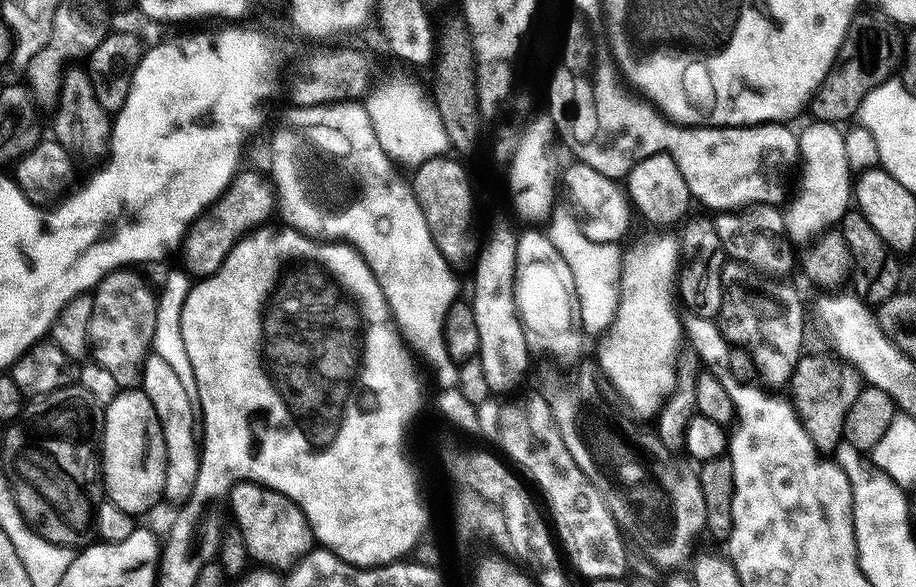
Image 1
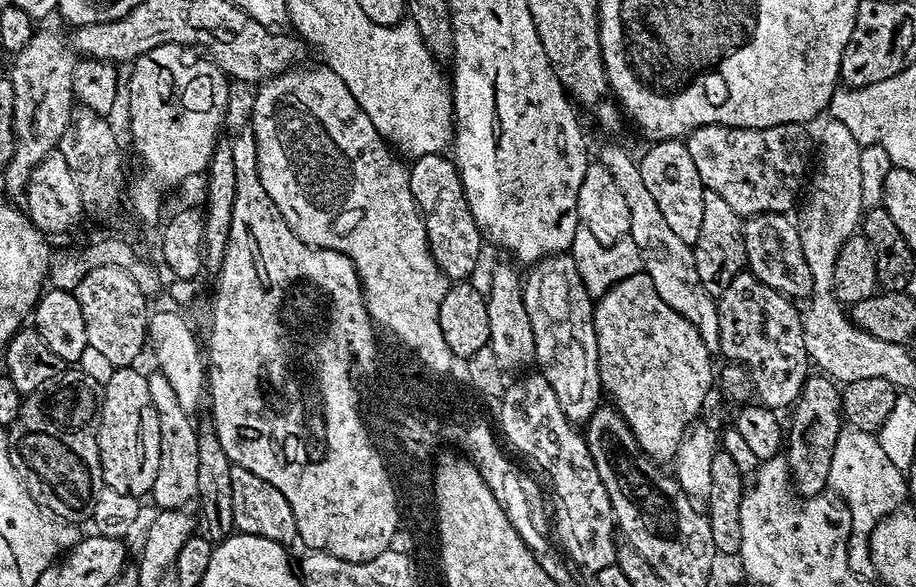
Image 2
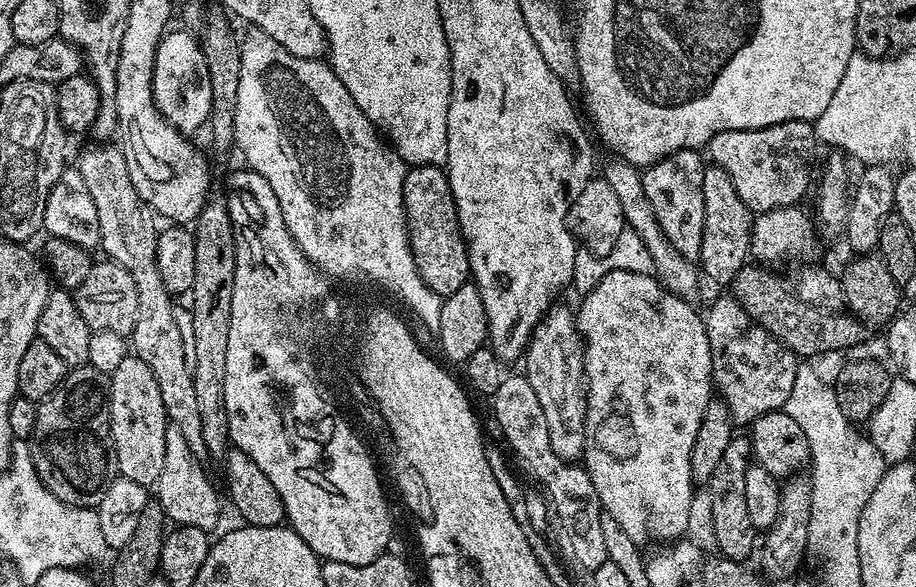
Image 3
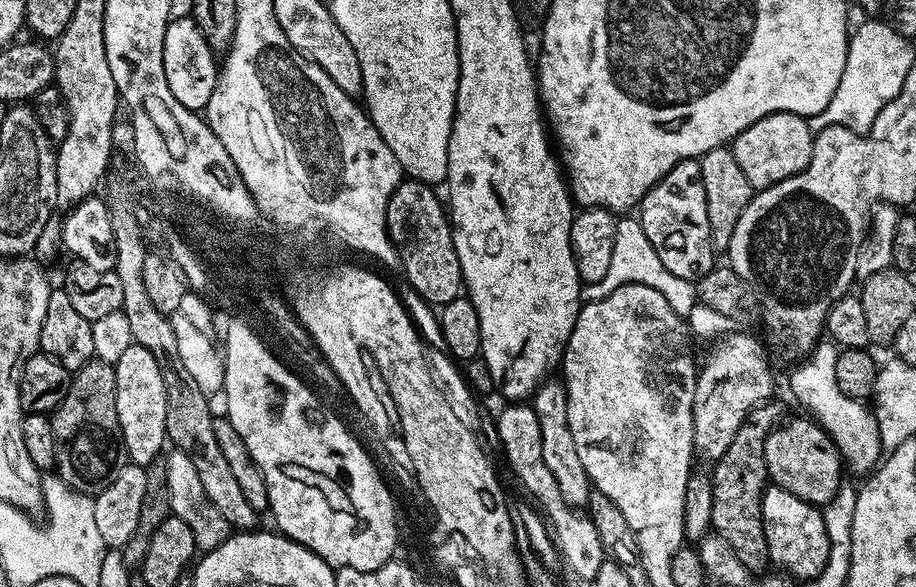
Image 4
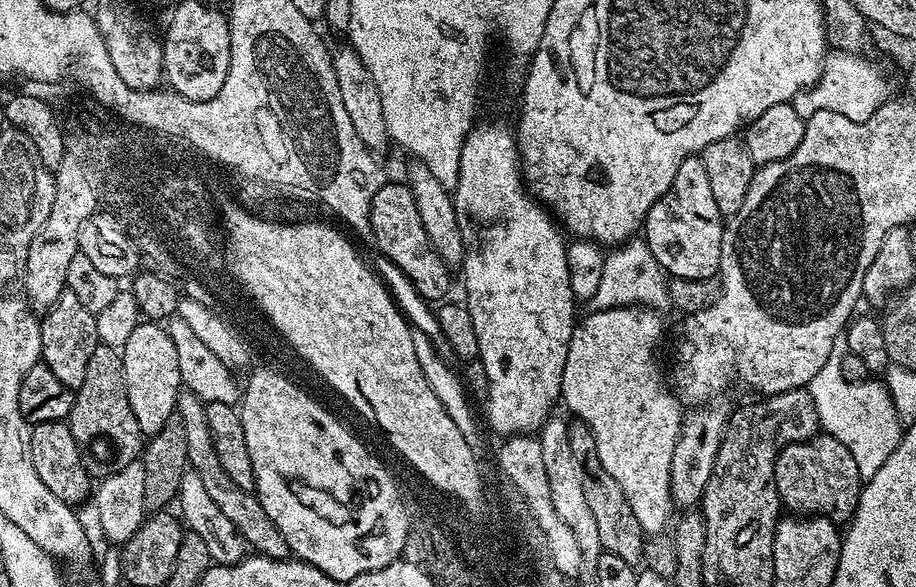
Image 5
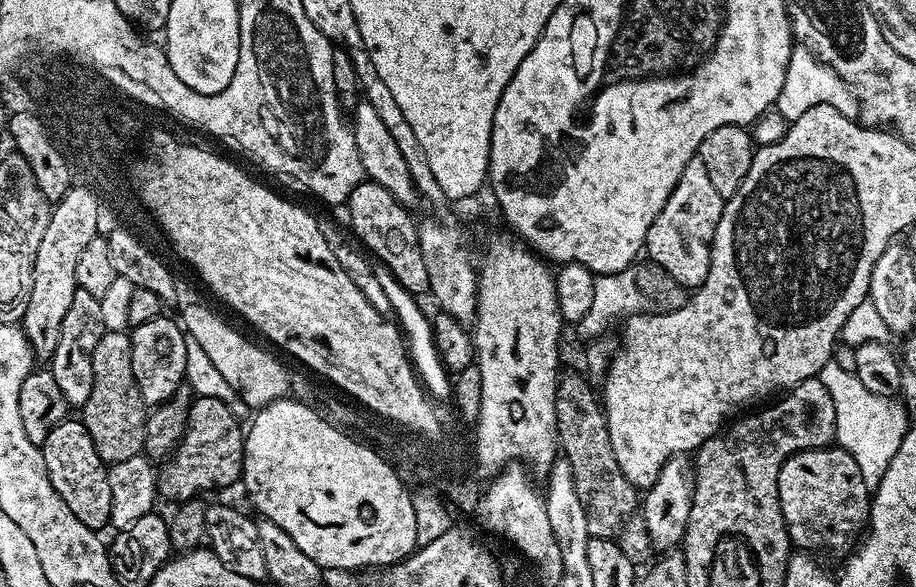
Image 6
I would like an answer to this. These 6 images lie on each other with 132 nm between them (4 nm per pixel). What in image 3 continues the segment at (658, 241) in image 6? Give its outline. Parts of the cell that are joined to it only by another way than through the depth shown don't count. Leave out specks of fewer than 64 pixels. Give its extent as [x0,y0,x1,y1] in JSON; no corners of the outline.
[642,148,706,261]

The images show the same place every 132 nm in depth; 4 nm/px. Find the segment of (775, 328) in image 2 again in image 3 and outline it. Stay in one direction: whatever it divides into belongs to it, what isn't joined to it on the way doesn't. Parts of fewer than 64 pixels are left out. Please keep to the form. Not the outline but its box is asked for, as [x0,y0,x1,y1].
[703,295,798,425]

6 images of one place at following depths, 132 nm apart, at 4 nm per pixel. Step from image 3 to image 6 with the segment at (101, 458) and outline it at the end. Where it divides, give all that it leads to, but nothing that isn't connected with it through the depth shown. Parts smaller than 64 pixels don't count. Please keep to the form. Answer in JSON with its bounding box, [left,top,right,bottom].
[82,331,146,464]

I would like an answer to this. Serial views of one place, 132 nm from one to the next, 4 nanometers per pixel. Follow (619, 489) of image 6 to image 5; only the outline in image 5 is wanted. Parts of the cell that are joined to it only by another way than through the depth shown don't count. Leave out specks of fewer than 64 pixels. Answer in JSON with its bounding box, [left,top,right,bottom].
[568,422,646,566]

